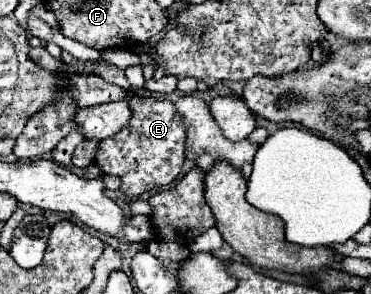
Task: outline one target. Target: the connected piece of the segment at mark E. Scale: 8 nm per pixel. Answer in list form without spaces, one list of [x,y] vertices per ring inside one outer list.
[[[136,97],[130,101],[130,107],[134,113],[130,125],[124,127],[124,131],[102,141],[96,163],[104,173],[118,175],[122,179],[120,191],[126,195],[142,195],[146,191],[166,187],[178,177],[184,163],[184,125],[174,113],[170,101]]]

